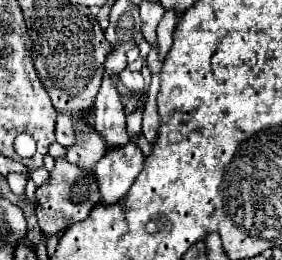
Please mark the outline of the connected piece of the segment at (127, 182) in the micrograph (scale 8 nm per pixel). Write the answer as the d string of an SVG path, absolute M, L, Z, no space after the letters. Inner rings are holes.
M133 142L119 148L119 152L105 152L95 166L95 178L101 192L99 204L115 204L121 200L143 170L143 162L145 158Z

